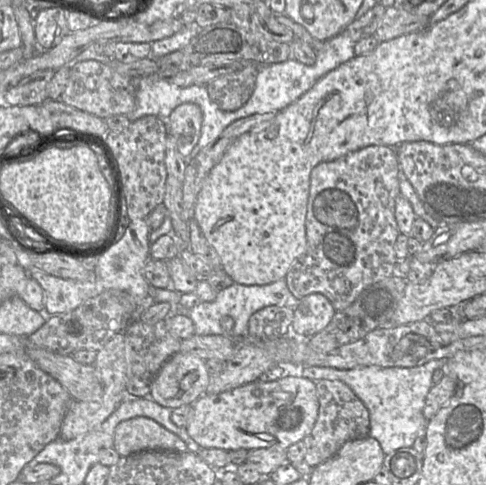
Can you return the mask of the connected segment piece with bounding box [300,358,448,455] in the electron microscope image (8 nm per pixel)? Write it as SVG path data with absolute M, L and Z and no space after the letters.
M448 358L432 359L416 367L365 366L352 369L307 366L302 376L317 382L322 379L340 380L348 385L369 411L370 426L368 435L375 438L383 452L412 447L415 439L425 433L428 420L423 415L425 399L434 385L433 372L446 366Z

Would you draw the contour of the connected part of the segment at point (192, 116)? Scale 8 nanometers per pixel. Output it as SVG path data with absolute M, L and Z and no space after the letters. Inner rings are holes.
M194 103L177 106L166 120L168 134L175 139L177 149L186 158L199 141L203 115Z

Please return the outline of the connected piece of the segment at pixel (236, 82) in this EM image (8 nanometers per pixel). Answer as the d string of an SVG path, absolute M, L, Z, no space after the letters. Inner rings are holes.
M249 64L243 70L226 74L209 82L211 100L223 111L241 108L251 97L259 72L259 65Z

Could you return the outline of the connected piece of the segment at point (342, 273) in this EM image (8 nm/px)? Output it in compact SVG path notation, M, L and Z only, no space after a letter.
M370 145L350 152L336 160L319 163L312 169L305 223L307 249L305 254L294 261L285 276L288 289L298 300L312 293L321 293L329 299L336 311L341 311L349 307L366 288L397 273L396 266L398 259L396 258L394 249L396 239L400 234L395 219L395 200L400 195L399 171L400 166L396 149L385 145Z

